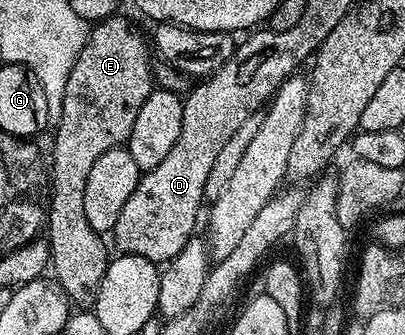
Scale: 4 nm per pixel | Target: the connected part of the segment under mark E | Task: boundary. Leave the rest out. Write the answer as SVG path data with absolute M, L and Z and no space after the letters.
M113 16L95 23L88 31L88 43L82 48L78 60L74 60L74 68L70 68L70 80L66 80L66 96L62 100L62 120L55 123L54 152L50 156L50 190L52 196L46 202L46 241L50 248L50 270L55 281L60 283L69 303L76 308L95 307L98 300L98 288L102 284L102 276L106 276L106 268L110 261L110 253L104 247L105 239L90 228L86 220L86 211L82 199L86 197L86 176L90 176L90 168L94 168L98 156L102 152L110 152L116 146L124 146L130 136L130 128L134 128L134 119L142 109L146 96L154 88L154 70L152 74L152 58L149 43L132 27L128 18Z

